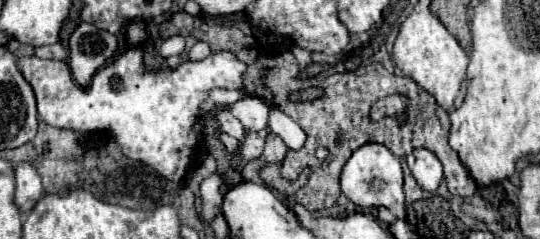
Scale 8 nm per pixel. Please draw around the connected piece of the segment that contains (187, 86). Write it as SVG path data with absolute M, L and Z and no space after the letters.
M128 24L126 32L130 50L120 54L106 68L98 70L86 88L74 80L72 70L64 60L24 56L16 60L16 66L36 94L38 118L44 124L68 130L72 128L74 132L108 130L124 156L152 166L168 180L180 182L200 146L198 104L212 88L238 90L242 86L242 72L246 72L246 64L230 52L218 52L200 62L188 60L176 70L144 72L142 50L136 46L144 42L146 32L140 24Z

